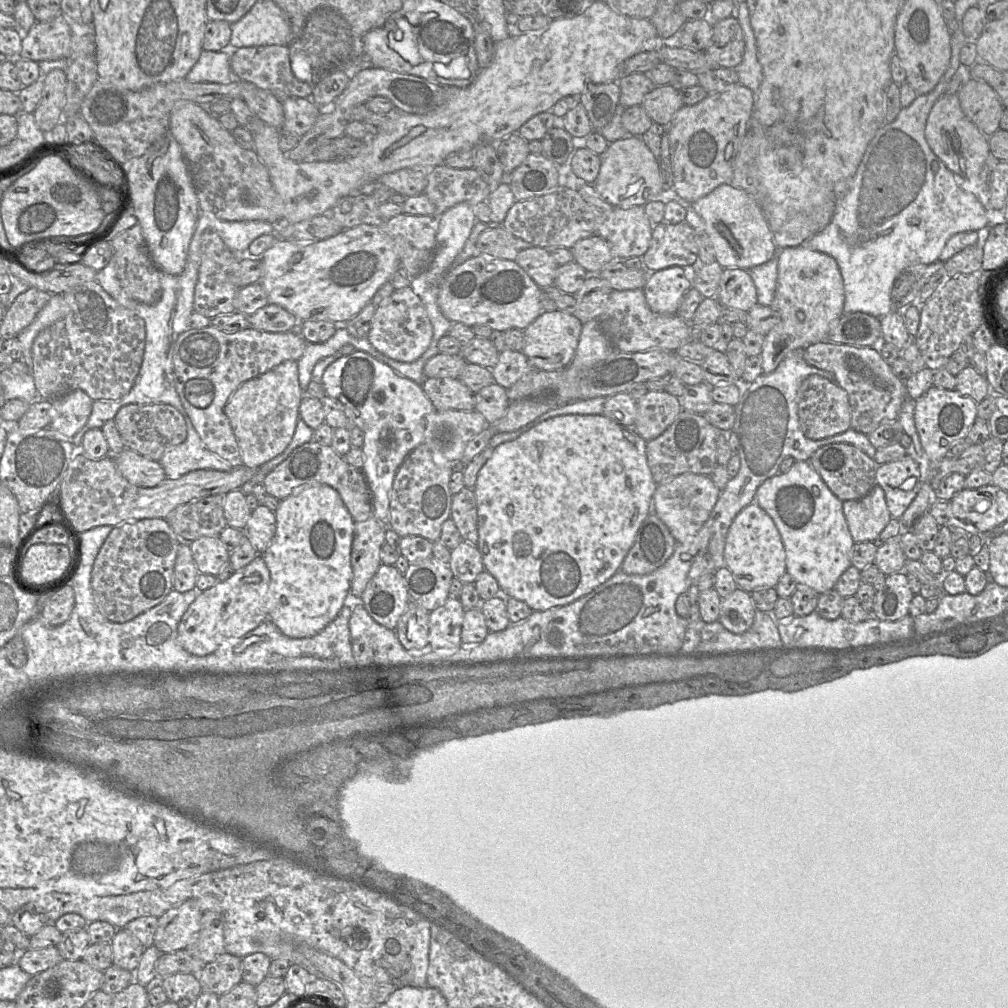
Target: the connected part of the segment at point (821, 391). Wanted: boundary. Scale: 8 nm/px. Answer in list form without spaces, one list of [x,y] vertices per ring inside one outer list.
[[[816,374],[810,375],[801,383],[797,403],[801,430],[811,440],[835,436],[851,428],[848,394],[837,383]]]

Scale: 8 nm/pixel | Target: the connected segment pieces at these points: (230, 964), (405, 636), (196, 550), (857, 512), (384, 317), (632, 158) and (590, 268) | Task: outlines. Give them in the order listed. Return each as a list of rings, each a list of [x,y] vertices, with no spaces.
[[[224,952],[198,973],[203,992],[221,996],[242,982],[242,958]]]
[[[410,601],[394,630],[406,650],[427,649],[429,646],[429,612]]]
[[[218,535],[200,537],[189,547],[199,573],[216,576],[229,563],[230,552]]]
[[[875,485],[863,498],[843,502],[843,513],[855,543],[875,542],[891,520],[885,493]]]
[[[410,286],[395,290],[376,307],[368,334],[368,340],[376,350],[400,362],[413,362],[418,359],[427,350],[432,338],[432,323],[421,298]]]
[[[633,136],[610,142],[600,154],[600,159],[599,173],[593,186],[600,197],[611,206],[627,209],[661,200],[665,190],[662,188],[659,164],[641,137]]]
[[[598,235],[577,241],[570,250],[573,261],[582,266],[589,274],[597,274],[604,266],[616,261],[609,243]]]

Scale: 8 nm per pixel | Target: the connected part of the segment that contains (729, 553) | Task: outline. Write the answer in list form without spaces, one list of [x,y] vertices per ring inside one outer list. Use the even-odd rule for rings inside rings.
[[[756,503],[744,507],[731,523],[724,547],[725,566],[737,587],[751,593],[759,588],[775,587],[786,572],[786,552],[772,518]]]

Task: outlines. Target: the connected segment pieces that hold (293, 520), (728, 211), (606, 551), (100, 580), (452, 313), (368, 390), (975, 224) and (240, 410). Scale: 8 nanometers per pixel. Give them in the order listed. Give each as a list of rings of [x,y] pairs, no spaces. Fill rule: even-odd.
[[[326,484],[303,486],[280,500],[274,514],[275,534],[262,553],[270,573],[268,619],[286,637],[312,637],[349,602],[355,521],[339,493]]]
[[[726,183],[718,186],[709,194],[691,204],[685,204],[684,201],[675,202],[686,208],[690,206],[702,218],[705,224],[705,232],[714,248],[716,262],[723,268],[742,268],[748,270],[763,264],[777,254],[778,248],[774,242],[773,232],[759,203],[744,190]]]
[[[569,414],[547,419],[518,438],[498,445],[492,456],[478,473],[473,487],[478,513],[478,543],[484,568],[495,577],[500,593],[524,601],[533,611],[547,610],[555,606],[567,605],[592,592],[609,580],[617,571],[632,547],[636,534],[653,510],[653,497],[657,484],[653,480],[646,458],[647,442],[633,432],[610,420],[604,415]]]
[[[163,518],[131,520],[113,527],[101,546],[91,572],[91,590],[99,612],[109,621],[123,623],[161,603],[173,589],[173,571],[180,540]]]
[[[476,255],[447,271],[437,297],[442,314],[452,323],[469,327],[486,325],[493,330],[524,330],[543,313],[542,288],[514,261]]]
[[[356,350],[350,354],[343,355],[339,357],[336,361],[331,363],[322,376],[321,380],[322,385],[324,386],[326,395],[331,398],[339,400],[345,407],[345,412],[349,423],[351,426],[357,426],[364,432],[364,444],[362,446],[363,454],[364,454],[364,465],[362,468],[362,472],[366,478],[370,491],[372,493],[373,498],[373,516],[380,521],[383,525],[388,526],[389,520],[389,504],[390,504],[390,492],[392,490],[393,481],[395,474],[403,463],[407,455],[418,445],[422,444],[424,441],[424,432],[425,432],[425,417],[429,413],[435,410],[434,405],[424,393],[422,385],[417,384],[416,382],[412,381],[409,378],[403,377],[398,374],[393,368],[389,365],[381,362],[380,360],[376,359],[375,357],[371,356],[369,353],[364,351]]]
[[[961,28],[951,33],[949,66],[939,83],[931,92],[918,95],[910,105],[901,109],[892,122],[884,123],[877,130],[867,145],[847,192],[836,204],[830,223],[800,245],[809,250],[826,253],[837,262],[844,283],[843,314],[863,312],[881,318],[893,310],[904,310],[915,302],[917,292],[928,280],[944,269],[944,263],[939,261],[939,256],[952,236],[973,231],[984,234],[989,229],[987,209],[978,197],[960,188],[957,177],[932,152],[925,139],[930,111],[944,94],[947,83],[959,70],[960,50],[966,42],[967,38]],[[914,264],[928,266],[907,295],[900,302],[894,303],[891,292],[896,279]]]
[[[287,360],[266,373],[241,384],[225,406],[225,413],[236,437],[242,465],[258,469],[281,454],[294,435],[304,392],[298,379],[298,365]]]

